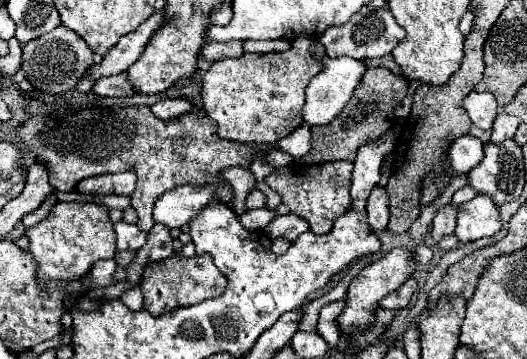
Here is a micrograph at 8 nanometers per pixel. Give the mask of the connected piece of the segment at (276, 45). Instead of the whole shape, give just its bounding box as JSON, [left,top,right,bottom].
[244,40,288,54]

